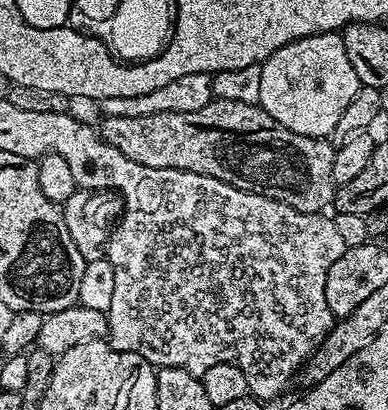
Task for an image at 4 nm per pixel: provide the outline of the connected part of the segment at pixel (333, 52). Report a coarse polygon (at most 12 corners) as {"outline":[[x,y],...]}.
{"outline":[[338,32],[262,62],[257,103],[330,138],[360,87]]}

